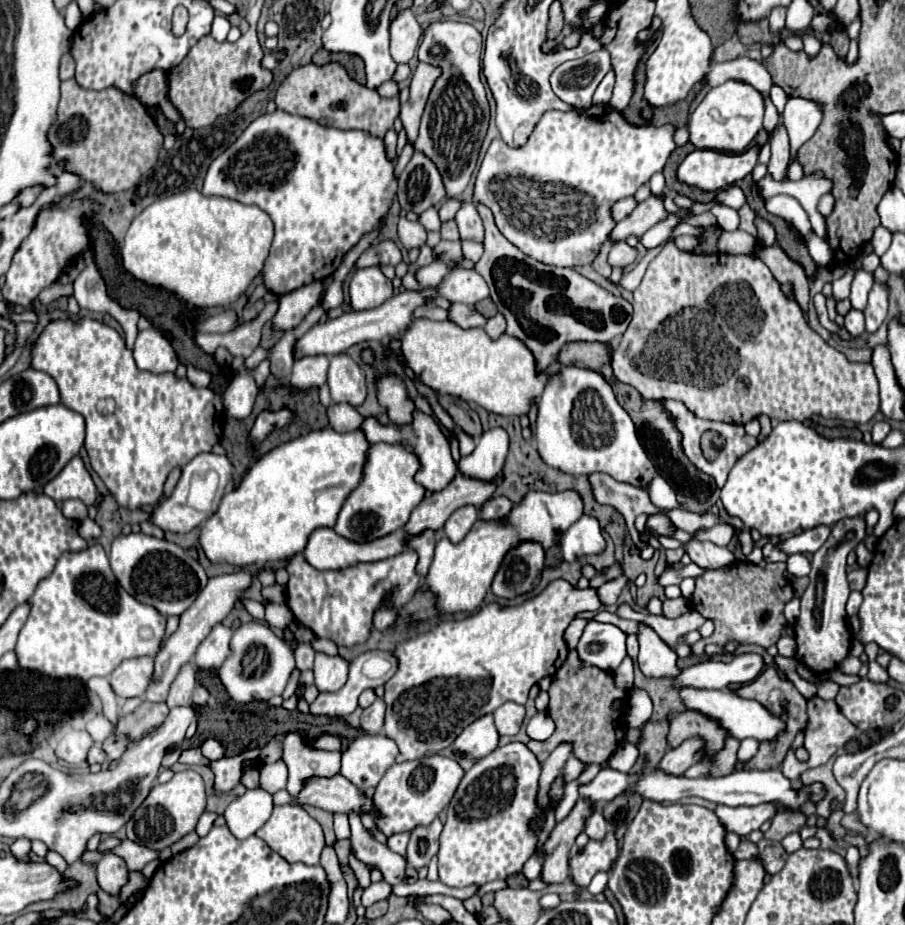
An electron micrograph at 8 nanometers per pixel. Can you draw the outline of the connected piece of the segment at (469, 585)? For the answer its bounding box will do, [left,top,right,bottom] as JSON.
[422,489,584,613]

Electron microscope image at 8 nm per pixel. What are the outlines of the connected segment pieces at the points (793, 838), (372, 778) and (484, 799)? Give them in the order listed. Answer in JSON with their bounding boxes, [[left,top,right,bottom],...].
[[782,833,802,853],[340,735,398,791],[438,741,564,887]]

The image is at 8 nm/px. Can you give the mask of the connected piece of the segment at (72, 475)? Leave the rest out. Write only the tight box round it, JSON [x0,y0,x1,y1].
[44,455,96,505]

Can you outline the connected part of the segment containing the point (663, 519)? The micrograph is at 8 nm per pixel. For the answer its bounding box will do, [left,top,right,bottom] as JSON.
[640,513,676,543]

